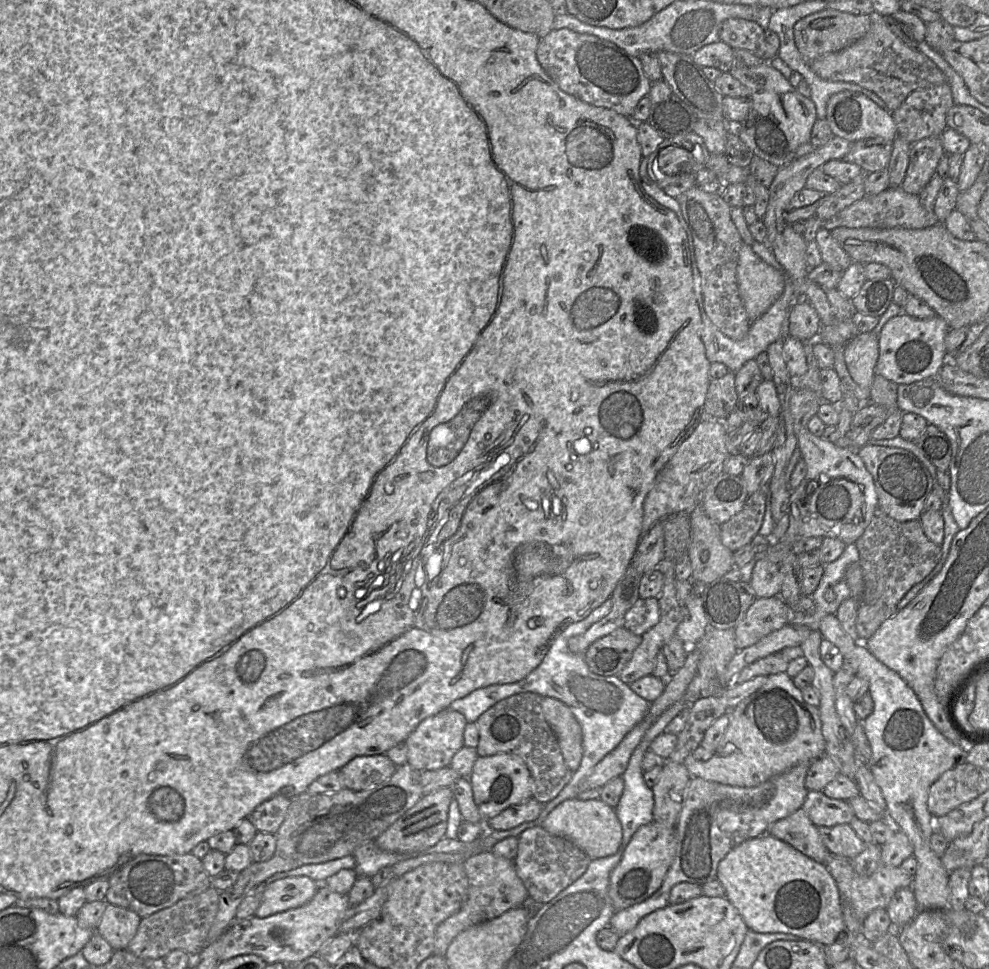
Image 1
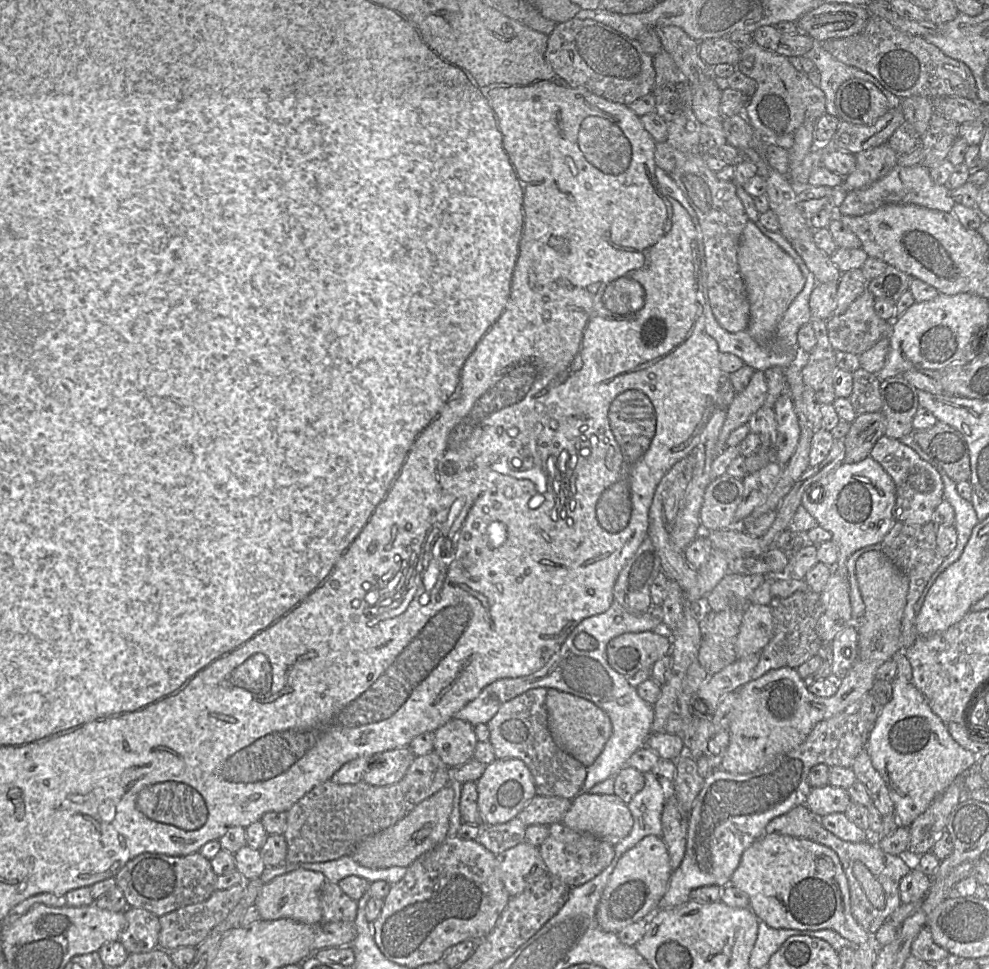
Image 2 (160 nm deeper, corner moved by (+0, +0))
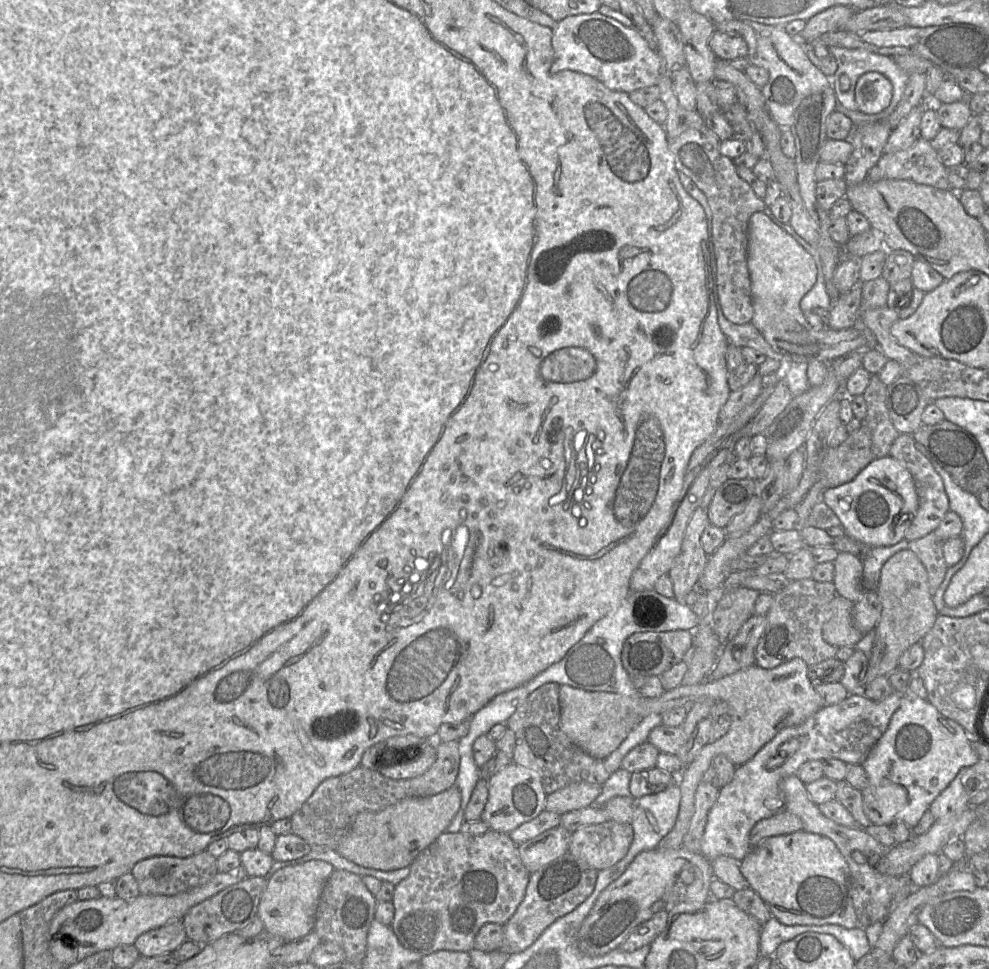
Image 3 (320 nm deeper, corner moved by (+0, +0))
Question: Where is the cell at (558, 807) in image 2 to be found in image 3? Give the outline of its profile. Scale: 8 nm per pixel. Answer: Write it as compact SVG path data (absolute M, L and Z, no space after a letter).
M578 782L547 795L545 810L563 815L593 805L602 785Z

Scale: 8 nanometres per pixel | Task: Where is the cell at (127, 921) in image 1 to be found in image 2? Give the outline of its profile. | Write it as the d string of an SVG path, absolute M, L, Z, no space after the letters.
M126 907L124 911L127 926L120 934L118 941L126 951L145 953L158 947L160 932L159 917L140 908Z

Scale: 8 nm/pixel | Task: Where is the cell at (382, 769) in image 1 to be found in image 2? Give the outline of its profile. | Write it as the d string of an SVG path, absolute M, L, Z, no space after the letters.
M410 747L382 752L376 759L369 760L362 781L373 786L395 784L405 775L415 757Z

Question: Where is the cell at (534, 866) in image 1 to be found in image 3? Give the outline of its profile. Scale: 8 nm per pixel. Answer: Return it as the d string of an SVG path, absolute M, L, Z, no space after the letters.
M609 820L590 824L572 832L568 853L597 871L601 871L624 858L633 837L631 823Z

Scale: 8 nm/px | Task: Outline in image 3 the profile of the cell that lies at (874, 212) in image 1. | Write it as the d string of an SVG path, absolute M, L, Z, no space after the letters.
M918 138L906 150L883 154L878 163L868 171L866 180L909 180L939 190L950 190L946 170L930 141Z

